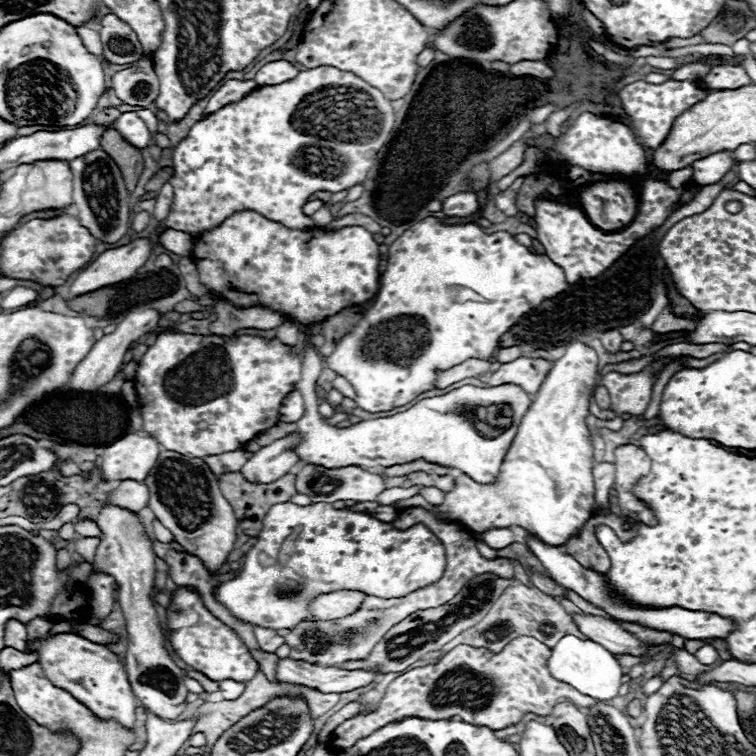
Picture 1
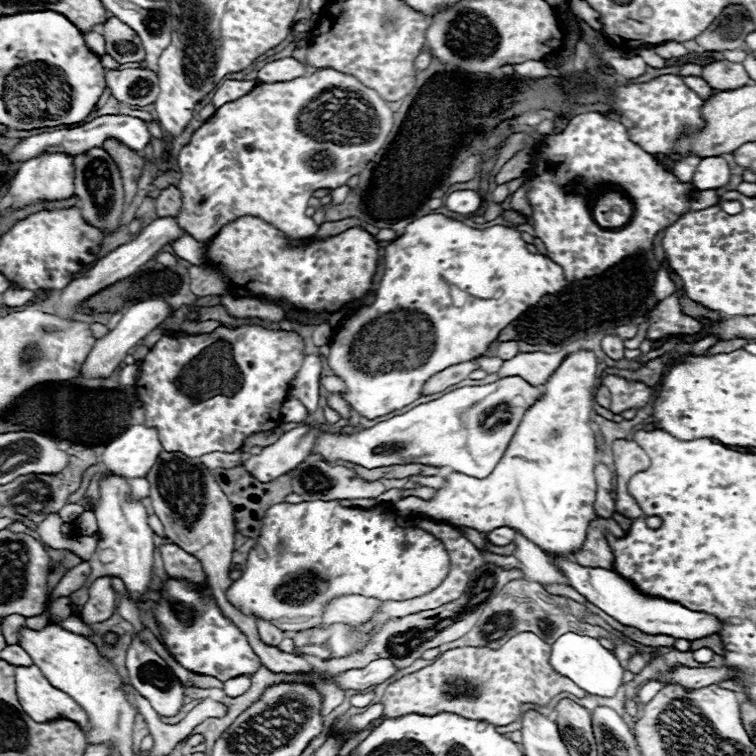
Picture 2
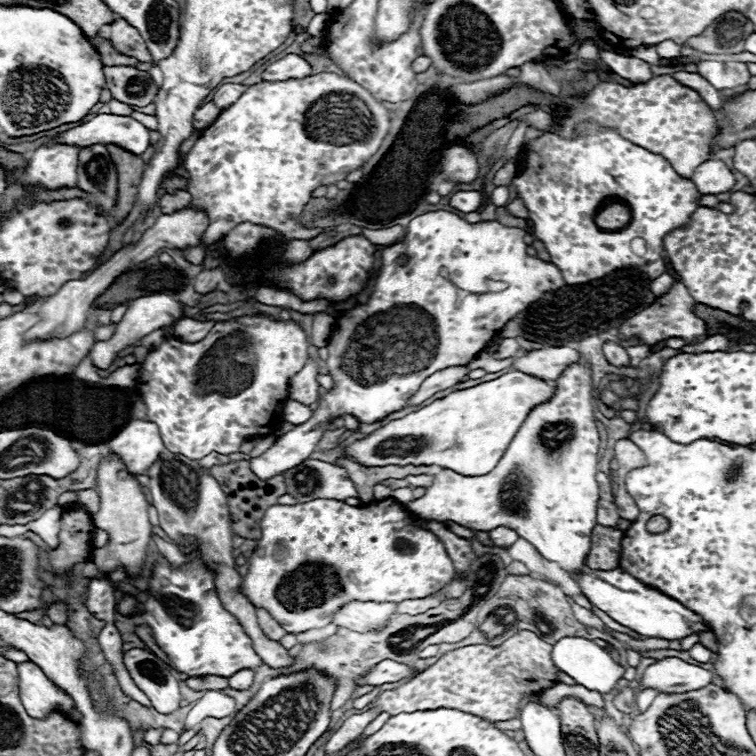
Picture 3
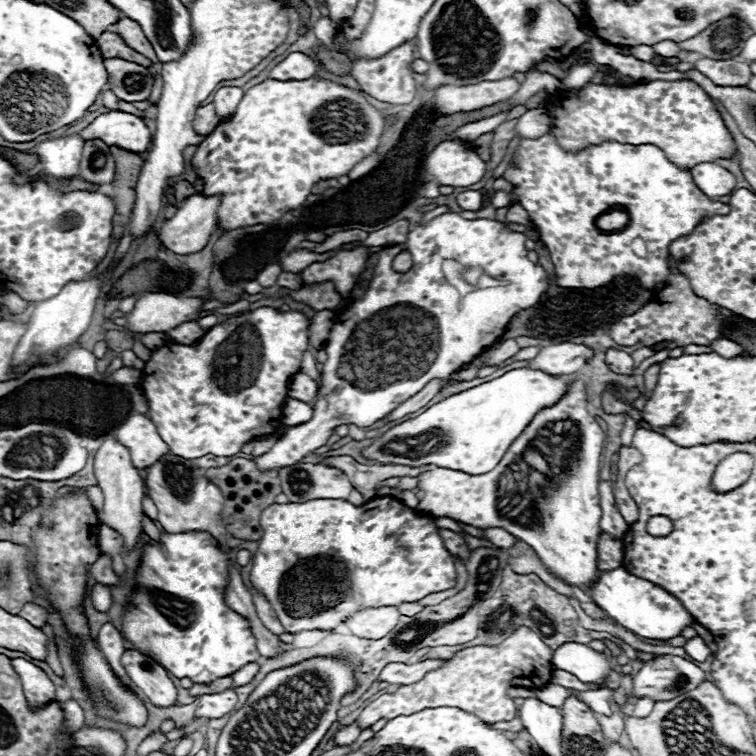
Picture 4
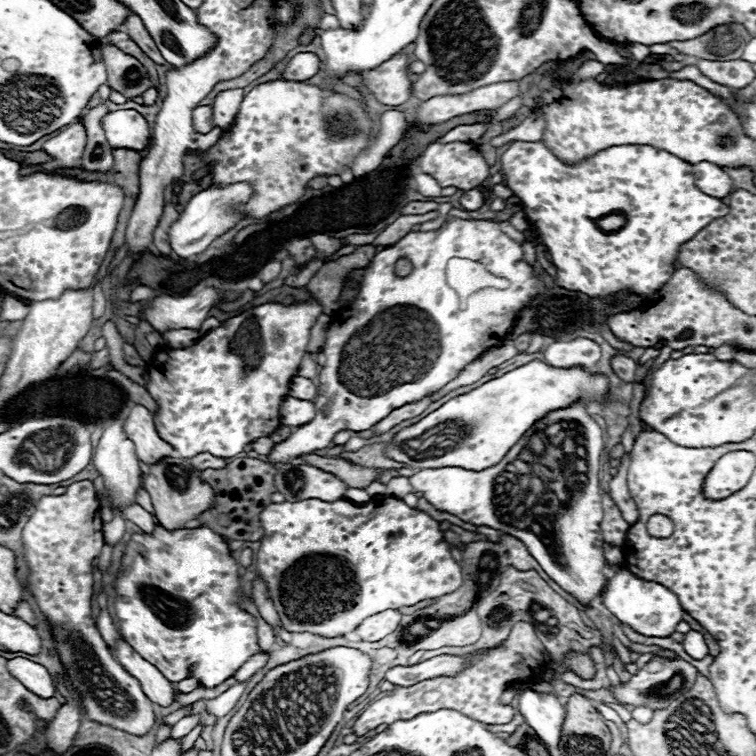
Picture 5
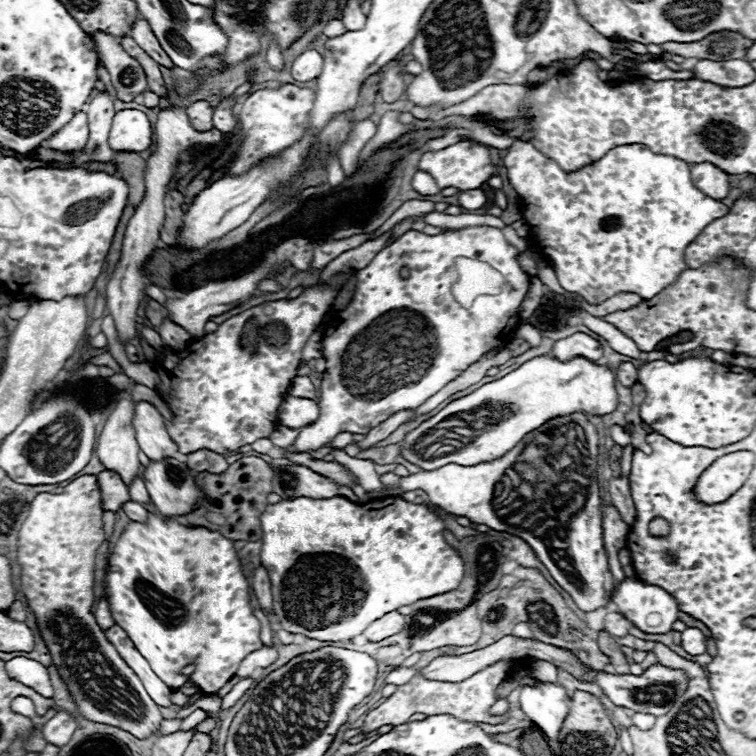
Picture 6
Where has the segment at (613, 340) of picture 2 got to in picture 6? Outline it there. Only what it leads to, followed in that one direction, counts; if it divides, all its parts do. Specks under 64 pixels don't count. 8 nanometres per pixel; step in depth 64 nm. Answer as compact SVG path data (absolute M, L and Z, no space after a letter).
M622 362L620 366L618 366L618 372L616 372L616 378L618 378L618 382L620 384L624 384L624 386L632 386L634 382L636 382L636 376L638 374L638 370L636 370L636 366L632 364L632 362Z

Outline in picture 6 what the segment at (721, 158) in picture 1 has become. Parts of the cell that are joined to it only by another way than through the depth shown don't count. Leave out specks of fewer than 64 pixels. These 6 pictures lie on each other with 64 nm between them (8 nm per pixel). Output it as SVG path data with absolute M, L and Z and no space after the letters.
M710 162L694 164L692 166L692 180L694 180L694 186L700 192L704 192L706 196L710 196L714 200L722 200L730 192L728 174L724 170L720 170L720 168L716 168Z

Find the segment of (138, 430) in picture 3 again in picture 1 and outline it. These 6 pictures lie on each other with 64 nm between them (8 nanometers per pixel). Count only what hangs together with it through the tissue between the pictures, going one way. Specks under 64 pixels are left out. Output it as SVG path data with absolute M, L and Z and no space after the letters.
M126 434L124 438L106 448L100 464L100 474L106 482L144 482L148 472L156 464L158 454L160 444L152 436Z

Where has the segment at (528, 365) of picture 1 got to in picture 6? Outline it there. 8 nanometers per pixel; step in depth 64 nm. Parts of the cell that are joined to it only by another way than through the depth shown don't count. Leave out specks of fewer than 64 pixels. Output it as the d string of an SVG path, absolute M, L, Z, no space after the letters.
M572 334L564 340L558 340L554 342L552 350L550 350L550 356L560 360L560 362L568 362L576 356L582 356L590 362L596 362L602 358L602 344L586 334Z

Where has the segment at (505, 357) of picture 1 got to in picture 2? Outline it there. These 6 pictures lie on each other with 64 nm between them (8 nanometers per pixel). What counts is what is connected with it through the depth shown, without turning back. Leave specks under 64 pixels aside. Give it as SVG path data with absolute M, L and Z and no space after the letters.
M502 342L498 346L498 358L500 360L510 360L518 354L518 344L516 342Z

